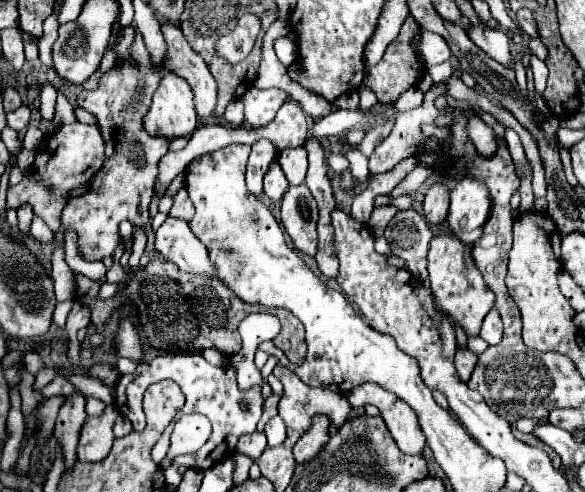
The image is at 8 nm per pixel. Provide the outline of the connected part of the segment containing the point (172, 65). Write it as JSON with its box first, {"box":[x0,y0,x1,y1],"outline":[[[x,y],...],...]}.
{"box":[162,22,216,118],"outline":[[[172,22],[162,24],[162,34],[166,40],[166,54],[162,60],[164,72],[174,72],[182,76],[194,90],[196,112],[200,118],[210,118],[216,106],[216,80],[208,72],[204,60],[188,46],[180,28]]]}

